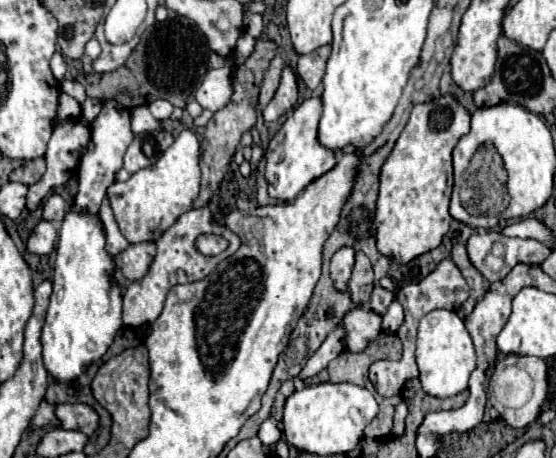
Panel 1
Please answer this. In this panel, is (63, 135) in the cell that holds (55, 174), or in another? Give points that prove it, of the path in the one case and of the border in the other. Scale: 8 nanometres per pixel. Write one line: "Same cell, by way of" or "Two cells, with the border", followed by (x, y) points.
Same cell, by way of (52, 157)

